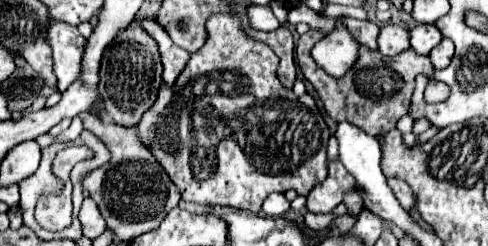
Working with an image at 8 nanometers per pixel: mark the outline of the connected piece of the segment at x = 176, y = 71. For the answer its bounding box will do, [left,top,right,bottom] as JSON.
[142,19,190,85]

